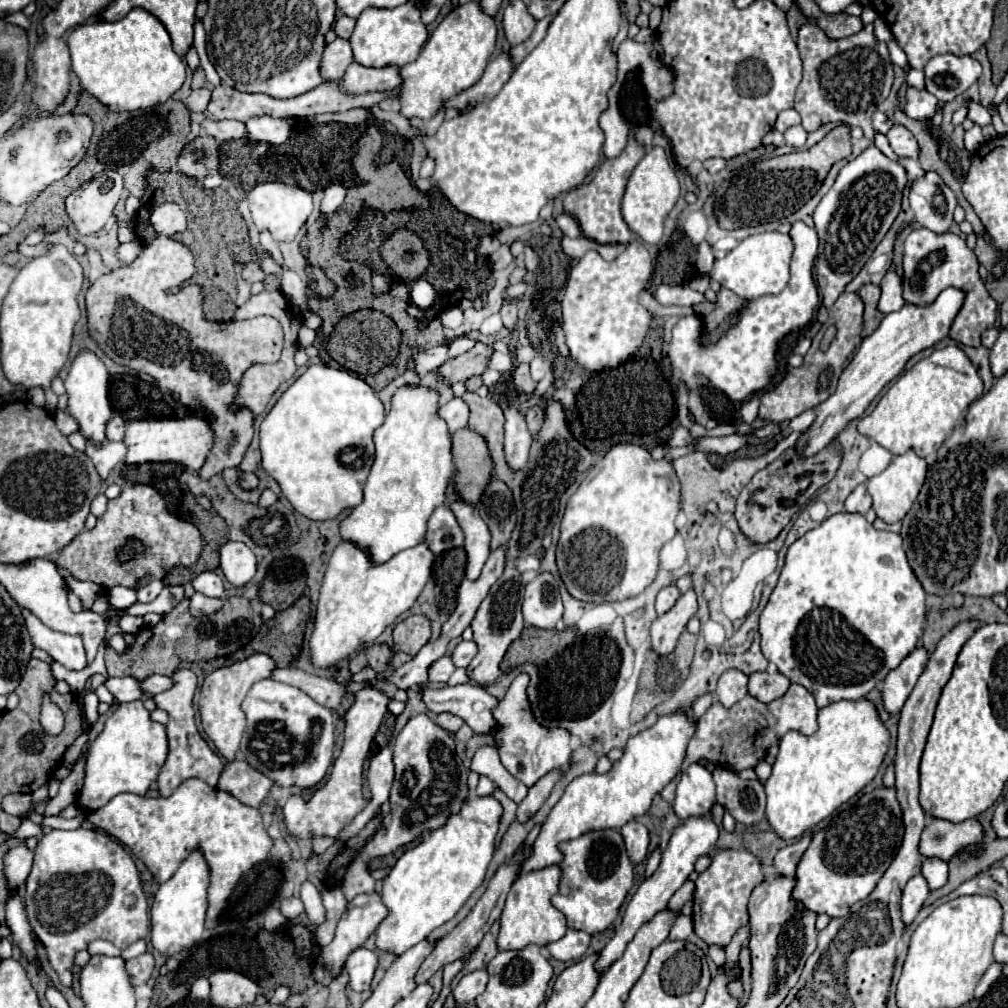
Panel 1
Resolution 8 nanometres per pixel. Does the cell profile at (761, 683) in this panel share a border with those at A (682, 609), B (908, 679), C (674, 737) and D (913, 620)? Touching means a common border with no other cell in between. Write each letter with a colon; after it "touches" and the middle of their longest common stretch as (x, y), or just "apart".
A: apart
B: apart
C: apart
D: touches (783, 674)

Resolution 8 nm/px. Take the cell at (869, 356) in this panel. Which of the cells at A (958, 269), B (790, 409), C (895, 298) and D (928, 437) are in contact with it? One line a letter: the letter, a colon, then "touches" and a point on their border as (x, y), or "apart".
A: touches (935, 300)
B: touches (842, 372)
C: touches (895, 310)
D: touches (898, 374)

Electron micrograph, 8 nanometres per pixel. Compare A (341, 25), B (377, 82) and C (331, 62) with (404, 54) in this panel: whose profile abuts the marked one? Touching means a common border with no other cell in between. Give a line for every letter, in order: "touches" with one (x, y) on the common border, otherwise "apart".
A: touches (354, 28)
B: touches (377, 66)
C: touches (351, 49)

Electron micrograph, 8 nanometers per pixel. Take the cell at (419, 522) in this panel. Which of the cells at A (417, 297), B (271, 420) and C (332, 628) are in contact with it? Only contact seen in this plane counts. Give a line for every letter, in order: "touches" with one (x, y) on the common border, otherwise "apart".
A: apart
B: touches (371, 465)
C: touches (371, 554)

